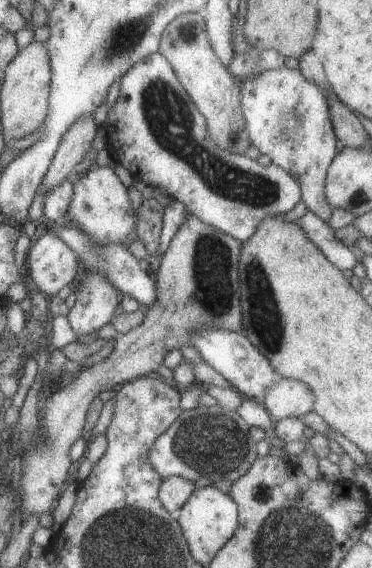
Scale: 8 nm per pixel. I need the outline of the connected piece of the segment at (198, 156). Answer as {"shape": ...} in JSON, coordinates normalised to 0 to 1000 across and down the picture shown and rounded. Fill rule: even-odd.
{"shape":[[[427,92],[376,106],[328,134],[320,169],[274,222],[293,232],[290,257],[306,280],[366,317],[411,331],[446,333],[468,352],[500,363],[511,377],[648,428],[688,408],[704,387],[726,380],[761,380],[806,356],[806,326],[772,299],[737,287],[707,292],[661,273],[613,268],[565,243],[551,204],[495,158],[460,109]]]}

